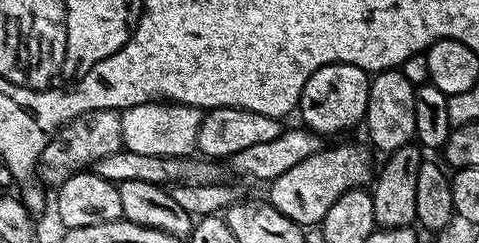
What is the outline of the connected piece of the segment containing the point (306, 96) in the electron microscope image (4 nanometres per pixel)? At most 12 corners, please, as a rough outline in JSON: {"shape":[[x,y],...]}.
{"shape":[[330,63],[305,81],[297,115],[320,137],[367,114],[372,76]]}

